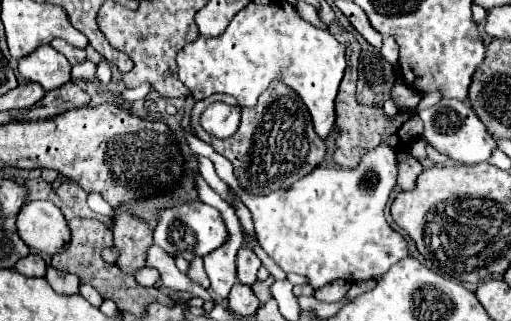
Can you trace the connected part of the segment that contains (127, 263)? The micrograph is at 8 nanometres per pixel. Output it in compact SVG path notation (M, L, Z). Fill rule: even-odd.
M113 214L113 240L119 252L117 266L125 274L137 274L145 266L147 248L151 246L151 230L131 214Z

